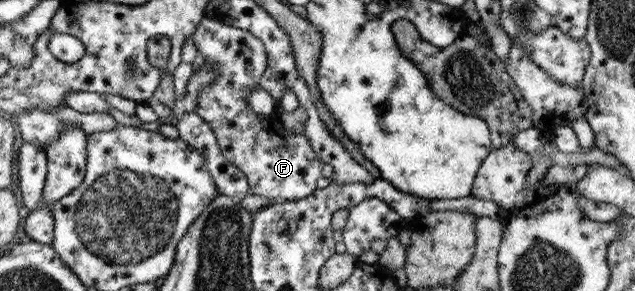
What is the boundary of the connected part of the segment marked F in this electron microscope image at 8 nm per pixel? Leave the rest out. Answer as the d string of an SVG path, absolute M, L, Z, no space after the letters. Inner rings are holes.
M217 17L202 19L191 37L199 53L199 62L210 63L213 71L219 72L218 77L198 93L196 113L211 126L224 159L246 175L251 194L281 202L300 200L312 195L318 189L316 180L322 176L322 162L314 152L310 139L304 133L294 134L284 129L281 123L269 119L267 115L254 112L247 103L247 97L254 93L260 76L267 67L267 54L262 42L250 32L225 24Z

